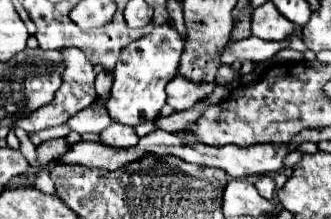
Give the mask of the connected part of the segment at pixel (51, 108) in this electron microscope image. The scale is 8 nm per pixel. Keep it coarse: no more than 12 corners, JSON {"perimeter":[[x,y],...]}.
{"perimeter":[[63,49],[55,99],[19,119],[27,133],[67,123],[95,99],[95,71],[79,49]]}

